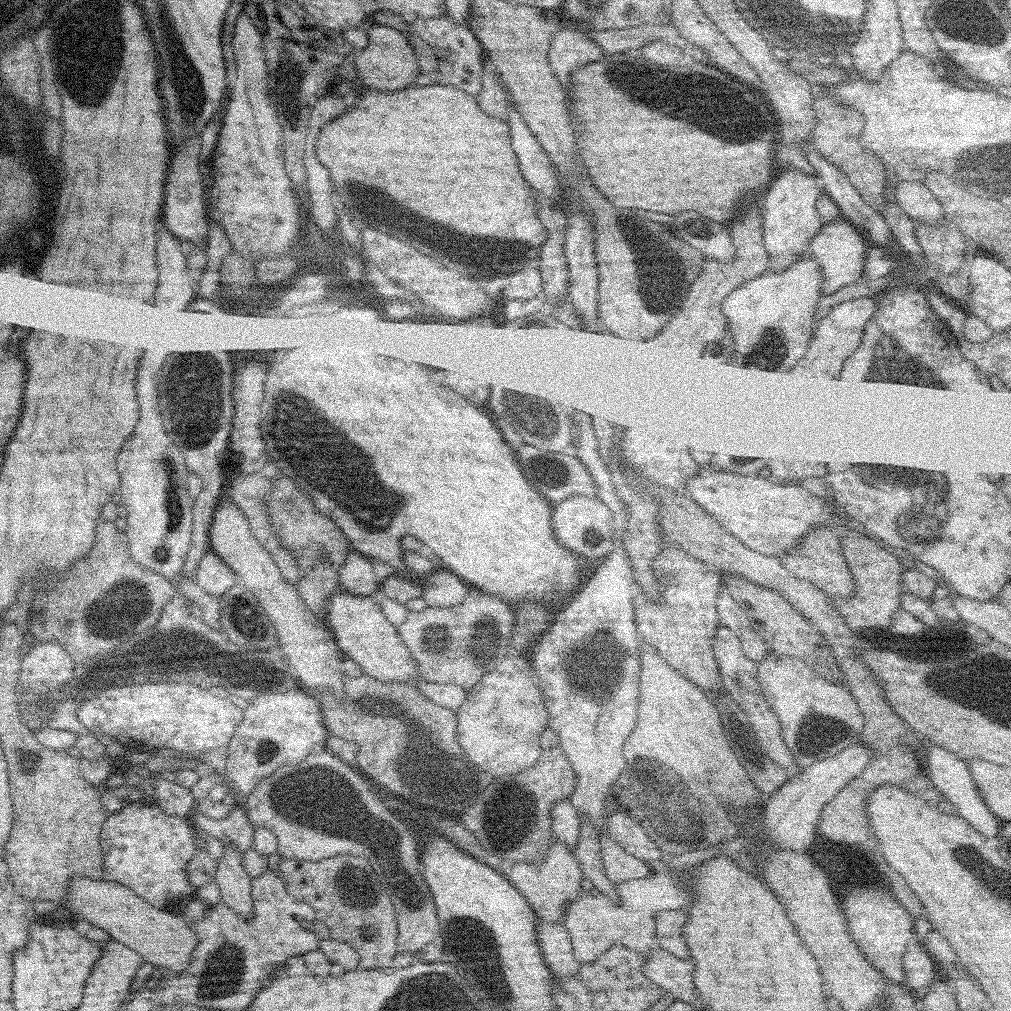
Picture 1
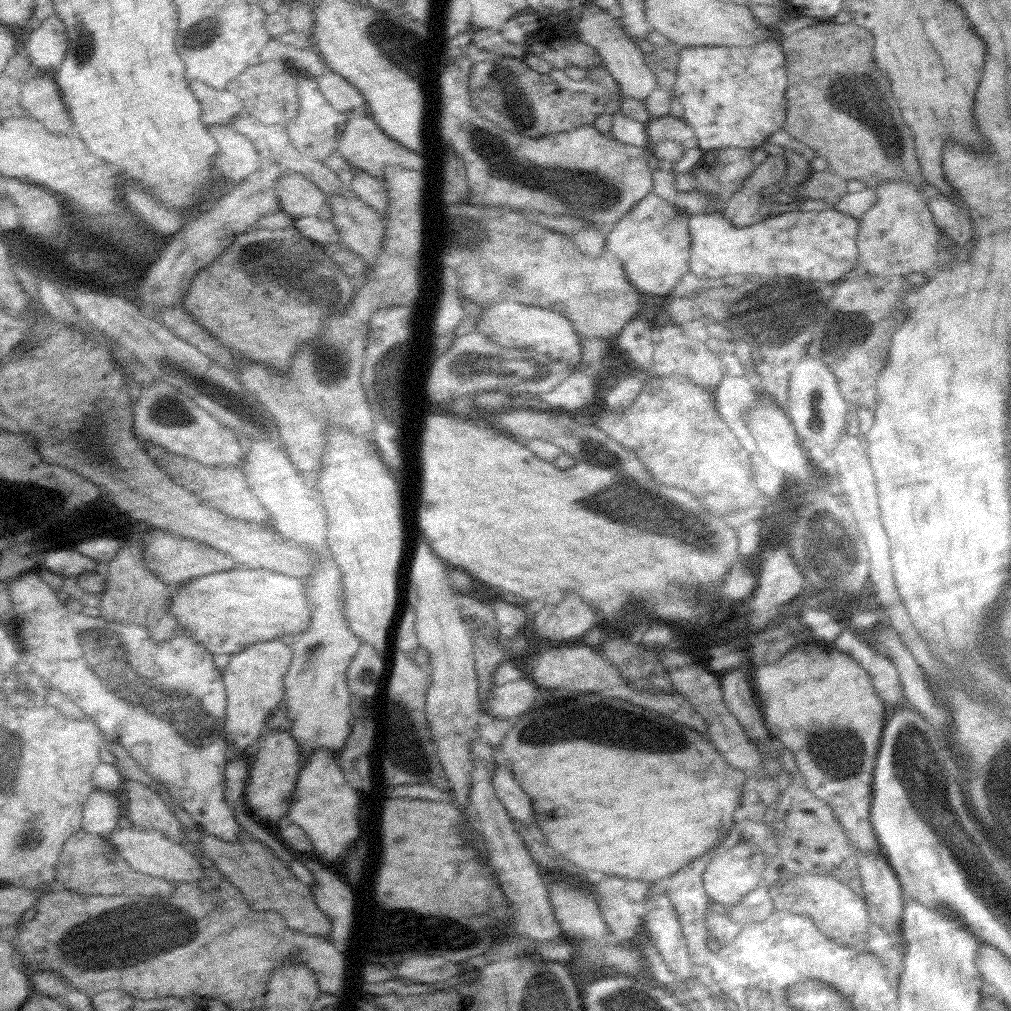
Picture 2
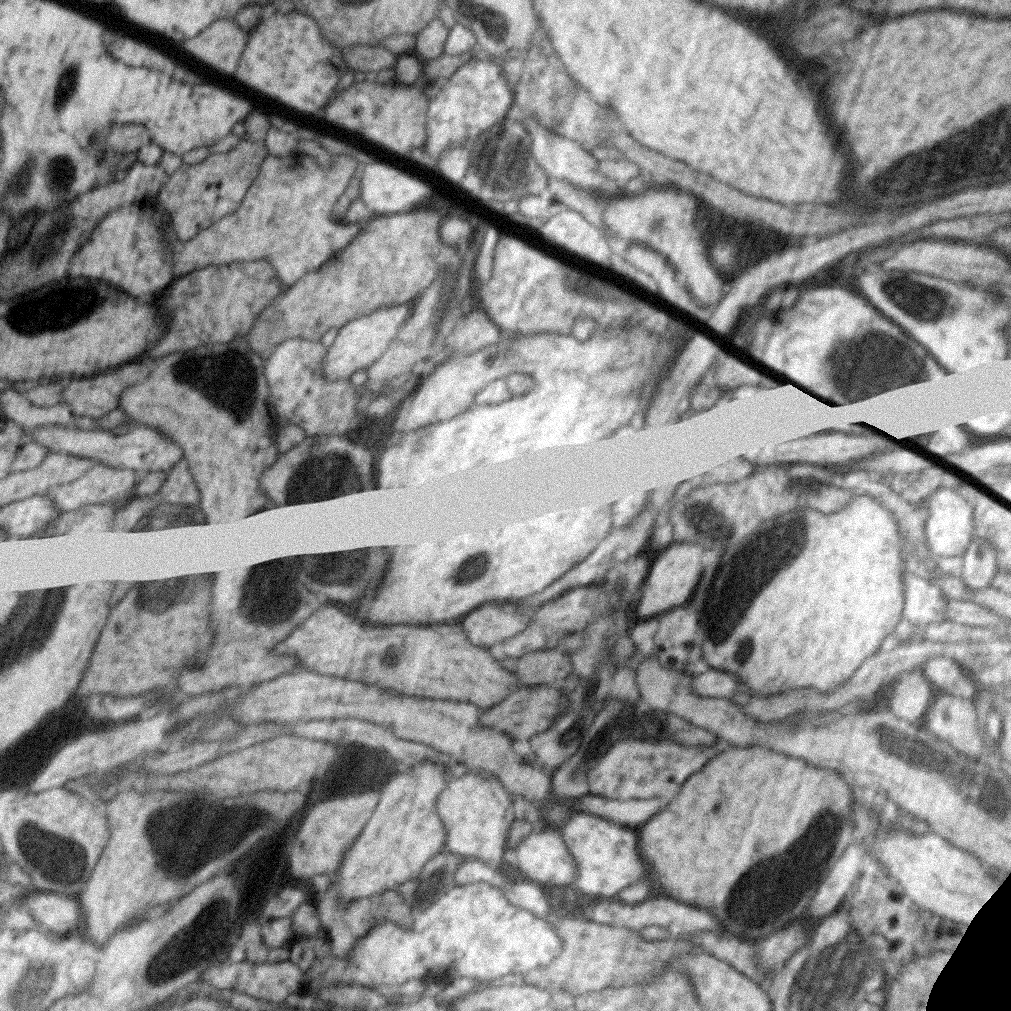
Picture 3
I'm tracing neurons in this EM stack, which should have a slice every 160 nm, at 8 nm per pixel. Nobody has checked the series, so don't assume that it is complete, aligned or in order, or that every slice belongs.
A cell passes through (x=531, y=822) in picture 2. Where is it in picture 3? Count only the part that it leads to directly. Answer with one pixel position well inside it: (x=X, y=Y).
(x=715, y=683)

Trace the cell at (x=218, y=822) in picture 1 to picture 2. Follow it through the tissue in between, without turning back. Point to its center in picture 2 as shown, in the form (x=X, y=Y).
(x=669, y=128)

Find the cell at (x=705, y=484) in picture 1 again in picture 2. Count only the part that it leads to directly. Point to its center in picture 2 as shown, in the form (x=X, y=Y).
(x=228, y=610)

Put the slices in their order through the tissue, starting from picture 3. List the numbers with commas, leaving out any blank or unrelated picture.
3, 2, 1

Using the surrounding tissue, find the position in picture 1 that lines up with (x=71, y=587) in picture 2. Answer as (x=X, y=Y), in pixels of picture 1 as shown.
(x=951, y=596)

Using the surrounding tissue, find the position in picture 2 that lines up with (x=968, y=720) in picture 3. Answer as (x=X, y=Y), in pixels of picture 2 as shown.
(x=597, y=992)

